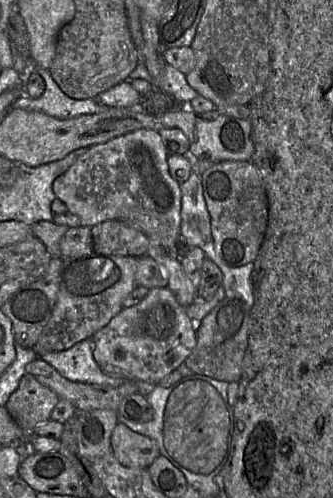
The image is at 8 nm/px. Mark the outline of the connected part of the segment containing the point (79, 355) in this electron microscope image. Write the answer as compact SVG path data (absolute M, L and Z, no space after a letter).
M90 339L82 340L63 351L45 353L39 358L56 369L62 377L74 382L107 386L120 386L127 382L135 382L138 393L144 396L151 393L156 385L105 374L94 360Z

